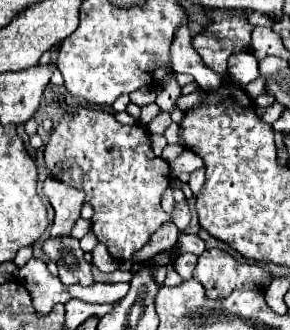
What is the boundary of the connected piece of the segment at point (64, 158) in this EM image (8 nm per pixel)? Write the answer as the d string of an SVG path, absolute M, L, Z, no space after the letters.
M74 105L68 115L60 119L60 123L54 127L50 141L44 149L46 159L46 171L56 181L62 181L70 187L84 189L86 203L92 205L92 231L102 241L110 255L116 261L132 259L136 251L140 251L150 237L170 221L170 215L160 207L162 193L170 185L170 167L164 159L158 159L152 153L150 145L150 133L142 125L122 125L114 119L112 113L96 109L96 107L82 107Z

